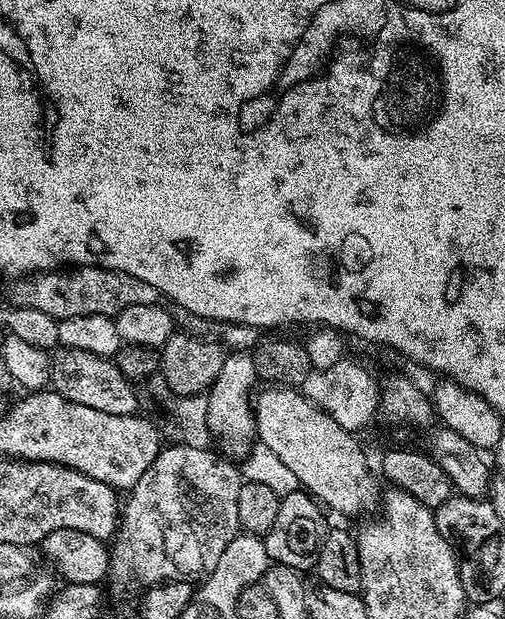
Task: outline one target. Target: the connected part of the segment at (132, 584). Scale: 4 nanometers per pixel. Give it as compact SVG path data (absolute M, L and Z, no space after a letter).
M175 442L172 447L163 446L159 450L156 461L152 461L152 465L148 469L148 473L144 473L144 477L140 477L140 481L136 481L136 485L129 492L130 500L125 500L124 506L120 511L120 522L118 530L114 532L112 546L110 547L110 574L108 576L108 584L110 583L110 591L116 598L122 599L125 595L130 595L133 591L141 592L148 587L157 587L160 583L167 581L186 581L194 575L206 563L206 558L210 561L218 560L220 555L224 553L226 545L239 534L238 518L236 517L235 499L238 492L240 482L239 468L233 467L228 463L217 450L207 448L190 448L188 445Z

